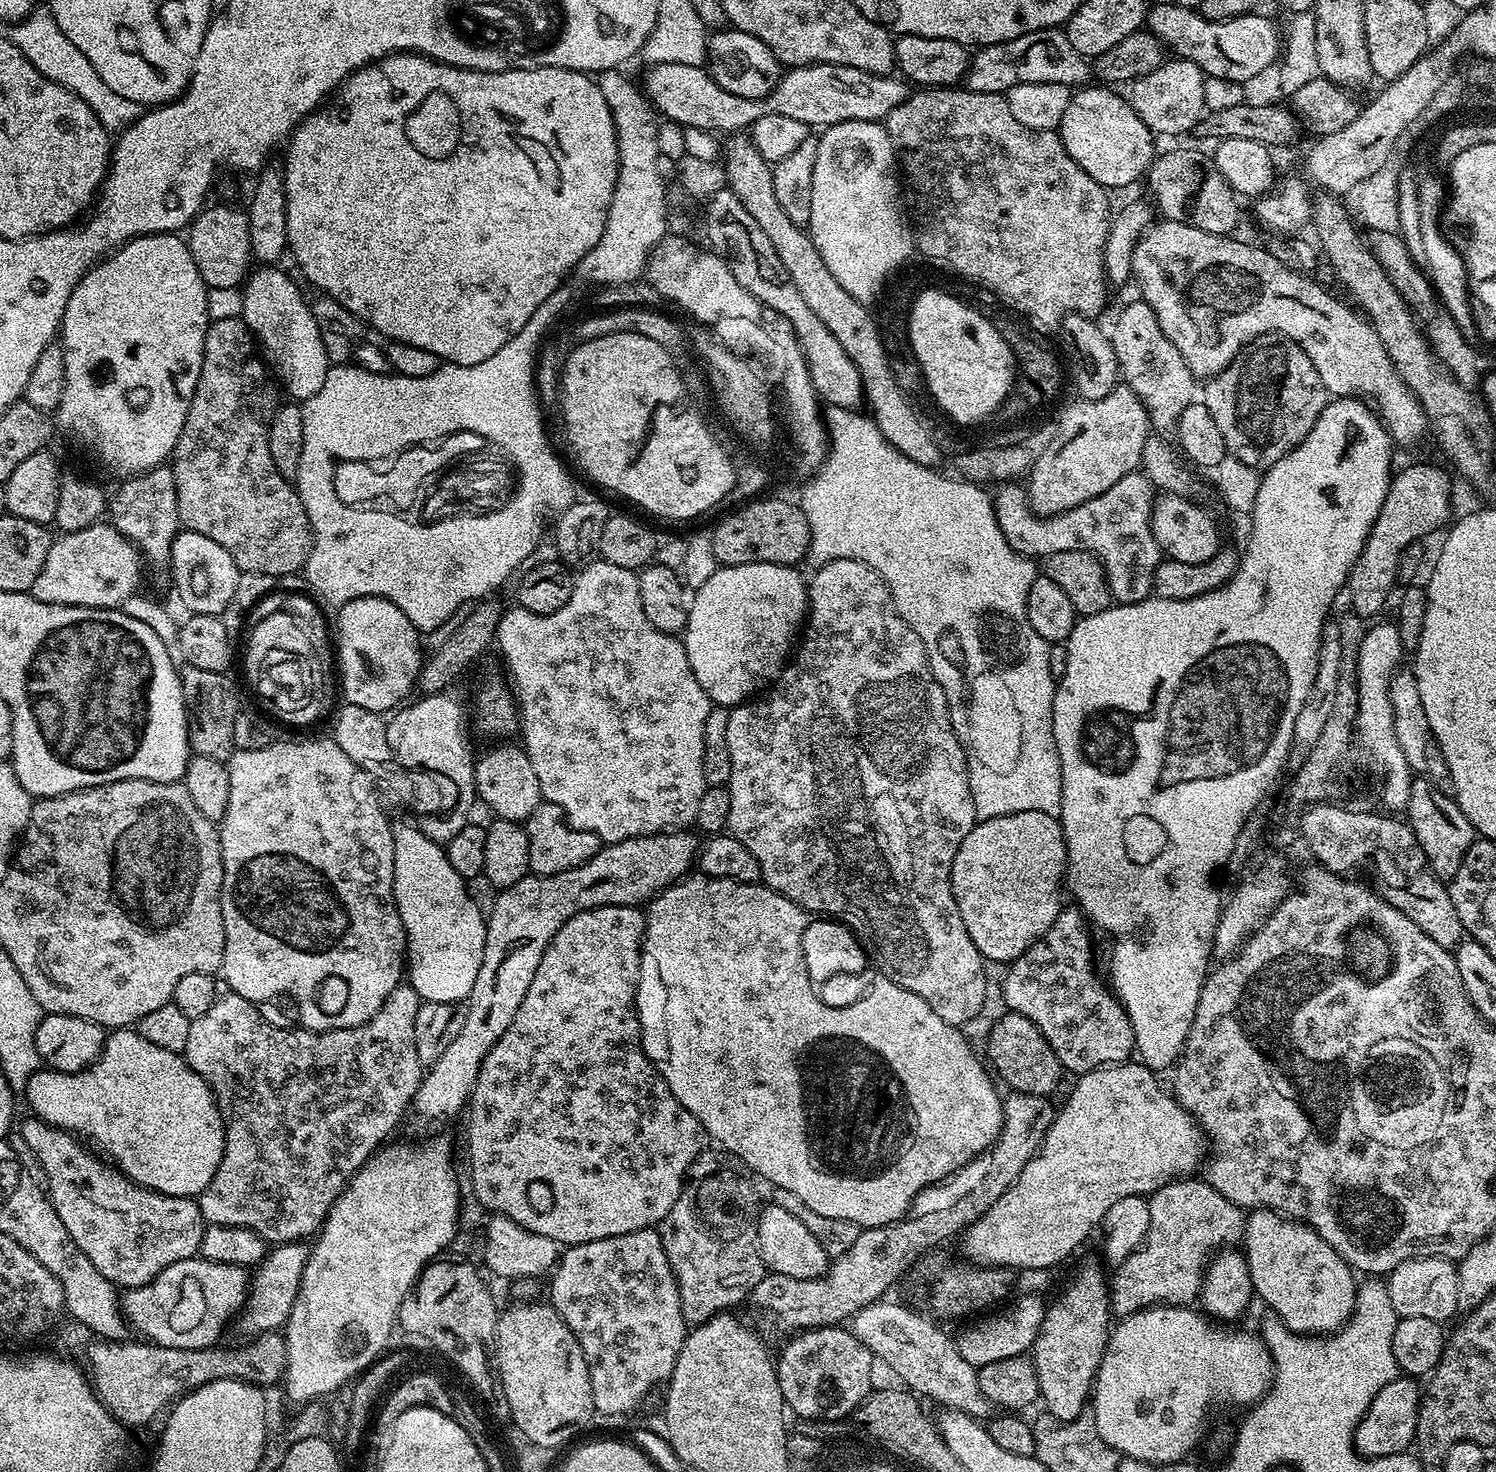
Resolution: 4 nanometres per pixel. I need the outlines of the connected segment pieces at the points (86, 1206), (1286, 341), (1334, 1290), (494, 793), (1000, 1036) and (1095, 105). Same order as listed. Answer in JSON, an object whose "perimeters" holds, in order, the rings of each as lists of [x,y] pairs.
{"perimeters":[[[[29,1118],[20,1128],[20,1136],[24,1139],[25,1146],[36,1155],[36,1160],[48,1179],[46,1195],[52,1201],[58,1218],[62,1218],[66,1234],[78,1242],[78,1250],[82,1250],[82,1254],[94,1262],[94,1267],[99,1272],[106,1274],[111,1284],[124,1290],[141,1288],[162,1274],[166,1266],[193,1259],[199,1253],[206,1221],[199,1203],[193,1197],[167,1196],[161,1192],[152,1192],[149,1188],[141,1188],[119,1168],[101,1159],[87,1143],[63,1132],[61,1128],[53,1128],[45,1120]]],[[[1269,334],[1253,340],[1239,356],[1235,356],[1224,370],[1211,377],[1202,388],[1202,402],[1206,410],[1214,418],[1218,430],[1222,430],[1222,438],[1228,447],[1228,455],[1238,458],[1238,462],[1246,462],[1246,466],[1257,470],[1267,470],[1278,462],[1294,446],[1298,446],[1310,434],[1314,422],[1322,414],[1322,410],[1330,403],[1330,397],[1322,378],[1318,378],[1318,370],[1310,358],[1295,342],[1285,336]]],[[[1253,1208],[1247,1213],[1244,1221],[1244,1239],[1242,1241],[1242,1251],[1244,1259],[1248,1262],[1250,1270],[1250,1282],[1252,1283],[1253,1293],[1257,1297],[1260,1296],[1273,1308],[1275,1319],[1280,1320],[1285,1326],[1291,1329],[1292,1332],[1301,1334],[1331,1334],[1339,1330],[1339,1328],[1350,1319],[1353,1312],[1356,1310],[1356,1290],[1358,1287],[1357,1277],[1354,1275],[1353,1269],[1336,1253],[1334,1246],[1330,1246],[1330,1242],[1326,1242],[1310,1227],[1309,1224],[1301,1224],[1289,1217],[1281,1216],[1279,1212],[1270,1210],[1269,1208]]],[[[496,742],[493,748],[475,757],[476,794],[479,803],[485,804],[493,813],[493,817],[501,820],[527,821],[534,810],[541,804],[542,797],[538,778],[534,775],[534,766],[530,766],[530,758],[519,743]]],[[[1011,1010],[1004,1012],[990,1031],[986,1052],[991,1071],[997,1077],[1000,1075],[1009,1084],[1007,1087],[1011,1091],[1051,1097],[1052,1091],[1060,1084],[1062,1069],[1054,1050],[1050,1050],[1050,1042],[1046,1042],[1038,1026],[1034,1026],[1034,1022],[1030,1022],[1030,1018],[1022,1014]]],[[[1084,86],[1079,90],[1073,91],[1070,98],[1070,106],[1066,106],[1066,114],[1062,114],[1062,122],[1059,126],[1060,141],[1066,146],[1066,154],[1094,178],[1103,188],[1115,190],[1115,188],[1128,188],[1136,179],[1143,177],[1157,155],[1158,148],[1152,145],[1154,133],[1138,118],[1138,114],[1132,108],[1127,99],[1119,96],[1119,91],[1113,90],[1108,86]]]]}

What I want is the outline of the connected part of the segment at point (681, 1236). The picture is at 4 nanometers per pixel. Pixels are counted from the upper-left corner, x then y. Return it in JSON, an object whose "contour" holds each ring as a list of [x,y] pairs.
{"contour":[[[721,1148],[713,1149],[705,1149],[690,1165],[677,1202],[658,1226],[663,1249],[678,1282],[683,1318],[692,1326],[704,1324],[718,1313],[734,1308],[738,1302],[743,1303],[751,1288],[766,1275],[757,1248],[757,1222],[762,1199],[754,1184],[753,1173],[736,1155]]]}

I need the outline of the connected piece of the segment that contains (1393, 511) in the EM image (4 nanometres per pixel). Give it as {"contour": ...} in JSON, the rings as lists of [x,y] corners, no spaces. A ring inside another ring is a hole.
{"contour":[[[1412,464],[1393,475],[1388,483],[1386,502],[1382,502],[1382,510],[1378,510],[1368,541],[1362,546],[1362,554],[1358,554],[1358,562],[1354,562],[1348,575],[1346,597],[1352,603],[1351,611],[1355,615],[1376,618],[1372,616],[1383,610],[1392,587],[1397,587],[1400,552],[1406,550],[1406,546],[1423,541],[1423,536],[1430,535],[1435,528],[1443,529],[1451,508],[1452,484],[1442,469],[1432,464]]]}

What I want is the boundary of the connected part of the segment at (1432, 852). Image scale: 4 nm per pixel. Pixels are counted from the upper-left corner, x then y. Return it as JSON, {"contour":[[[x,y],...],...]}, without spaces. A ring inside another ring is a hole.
{"contour":[[[1419,778],[1413,779],[1410,786],[1406,823],[1416,835],[1418,846],[1422,846],[1430,870],[1439,880],[1445,882],[1451,880],[1454,874],[1458,874],[1458,866],[1462,866],[1464,852],[1478,836],[1466,814],[1462,814],[1462,810],[1449,793],[1438,790],[1429,780]]]}

